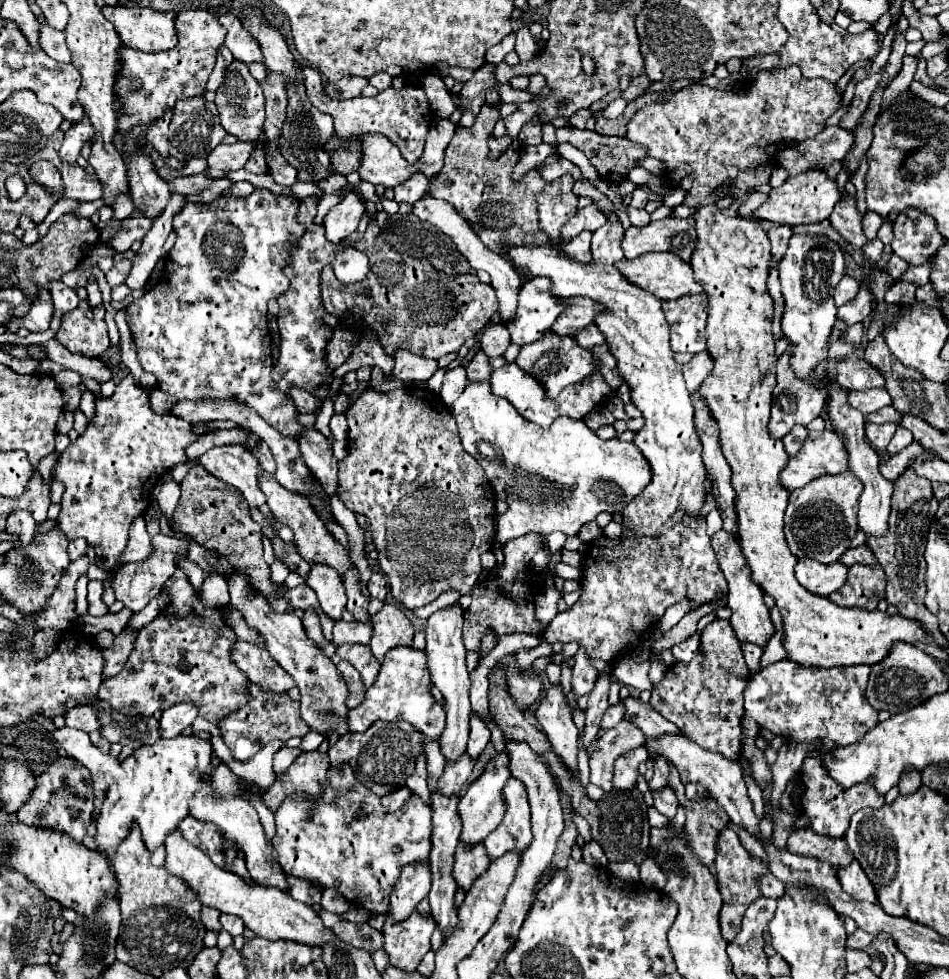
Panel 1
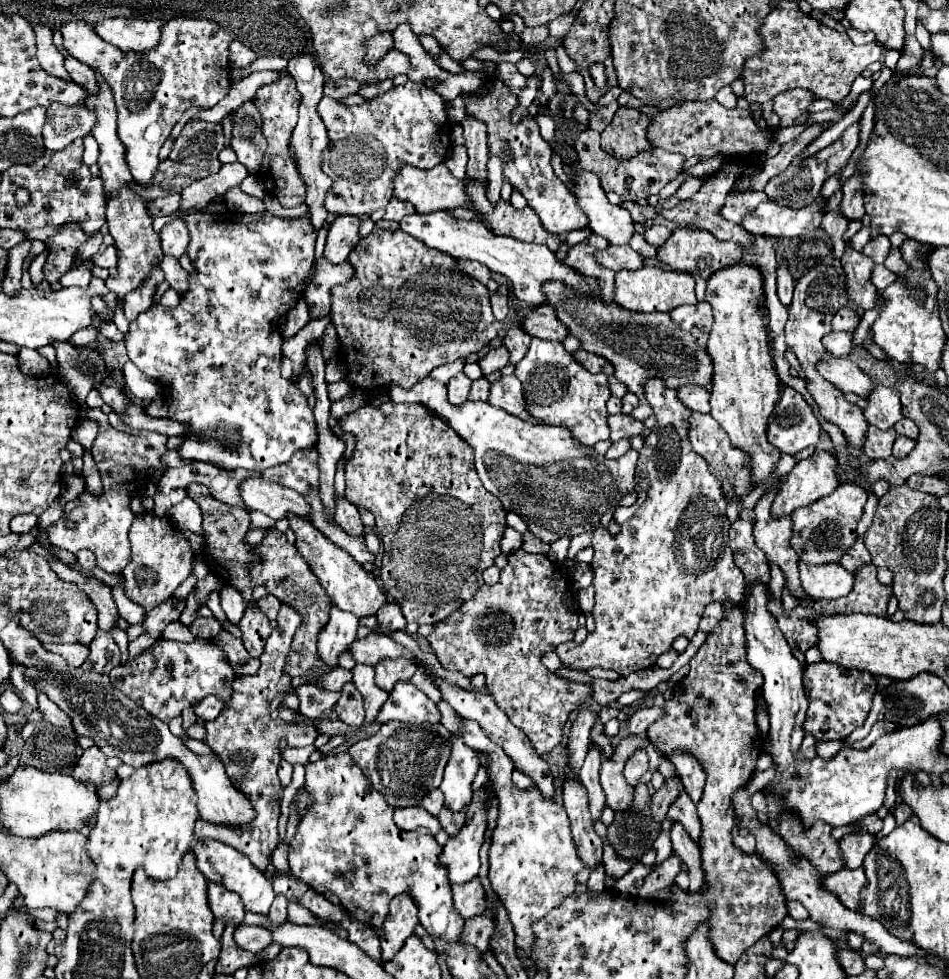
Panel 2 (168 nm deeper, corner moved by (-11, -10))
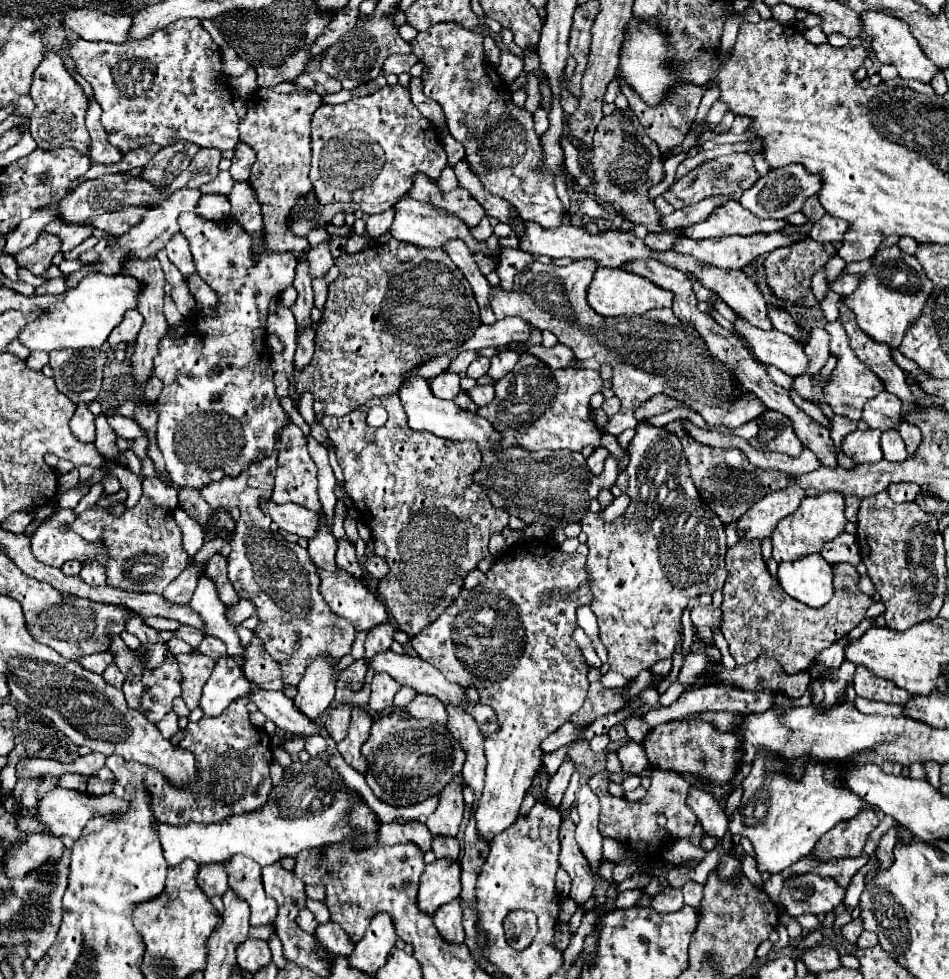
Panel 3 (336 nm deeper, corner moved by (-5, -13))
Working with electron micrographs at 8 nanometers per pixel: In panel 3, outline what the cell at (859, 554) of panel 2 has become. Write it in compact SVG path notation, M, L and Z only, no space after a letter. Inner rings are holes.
M839 534L839 538L835 538L835 542L827 542L827 546L823 546L821 556L829 562L829 564L837 564L837 562L849 562L853 566L857 566L861 562L861 554L859 554L859 542L857 536L853 534Z

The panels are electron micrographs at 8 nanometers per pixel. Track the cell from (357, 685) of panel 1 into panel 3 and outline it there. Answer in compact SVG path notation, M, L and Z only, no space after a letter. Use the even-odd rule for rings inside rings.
M341 704L337 708L329 710L329 716L323 718L323 726L329 732L329 736L339 744L345 736L347 736L347 728L349 728L349 720L351 720L351 708Z

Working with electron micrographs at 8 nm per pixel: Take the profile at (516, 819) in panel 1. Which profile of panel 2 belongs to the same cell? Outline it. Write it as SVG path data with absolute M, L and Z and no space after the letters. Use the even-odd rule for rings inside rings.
M441 701L437 707L441 711L443 727L455 735L461 735L465 745L489 759L489 775L499 799L497 827L493 829L489 847L489 881L509 913L515 929L517 949L529 957L535 947L531 925L557 907L563 897L575 893L577 873L585 869L585 863L577 859L577 847L573 847L569 818L564 807L551 799L545 799L535 787L513 787L509 779L509 757L505 757L501 747L493 745L485 737L477 723L461 719L445 701Z

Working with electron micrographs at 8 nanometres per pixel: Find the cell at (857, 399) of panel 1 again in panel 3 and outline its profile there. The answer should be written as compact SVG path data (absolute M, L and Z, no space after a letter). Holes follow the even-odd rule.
M881 392L865 404L863 420L869 424L869 428L877 428L877 430L897 428L899 426L899 408L901 408L901 402L899 402L899 398L895 398L895 394Z

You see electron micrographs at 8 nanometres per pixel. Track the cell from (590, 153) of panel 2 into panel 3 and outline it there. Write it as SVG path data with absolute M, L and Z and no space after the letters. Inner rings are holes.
M729 154L729 156L719 156L711 162L705 162L697 168L693 168L685 178L681 178L669 192L663 196L669 200L673 208L683 208L691 206L703 198L709 196L731 196L733 200L739 200L747 188L751 188L757 182L759 174L753 166L751 154Z

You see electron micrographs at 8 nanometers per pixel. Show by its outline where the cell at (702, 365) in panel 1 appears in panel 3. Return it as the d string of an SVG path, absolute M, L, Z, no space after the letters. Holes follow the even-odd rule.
M657 394L655 398L649 398L645 402L645 406L639 406L639 410L635 410L635 418L637 420L645 420L645 418L651 418L655 414L663 414L663 412L669 412L671 408L675 408L679 402L675 402L673 398L667 398L665 394Z

